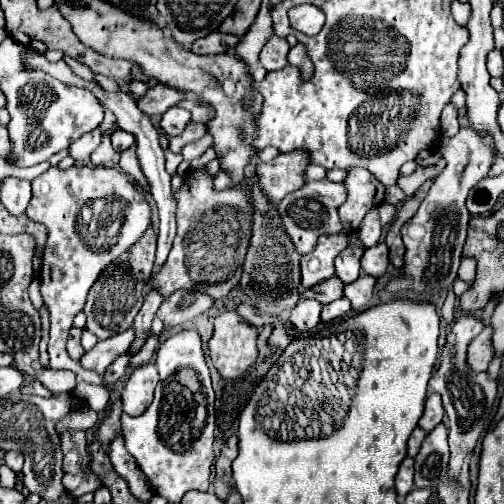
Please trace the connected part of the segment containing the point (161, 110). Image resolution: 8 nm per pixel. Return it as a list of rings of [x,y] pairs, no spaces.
[[[158,83],[152,89],[148,89],[148,93],[138,101],[138,107],[150,117],[150,119],[160,119],[170,107],[178,105],[180,101],[186,99],[186,93],[180,89],[174,89],[170,85]]]

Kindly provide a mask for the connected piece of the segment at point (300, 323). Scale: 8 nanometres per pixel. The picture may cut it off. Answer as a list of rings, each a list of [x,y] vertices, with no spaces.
[[[302,297],[298,305],[290,311],[290,323],[298,331],[310,331],[320,323],[320,311],[322,311],[322,305],[318,301]]]

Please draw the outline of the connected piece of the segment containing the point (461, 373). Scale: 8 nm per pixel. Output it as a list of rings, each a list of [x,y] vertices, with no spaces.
[[[460,315],[452,331],[446,339],[446,345],[442,349],[442,363],[434,371],[428,387],[442,397],[444,411],[448,415],[448,445],[450,445],[450,465],[448,465],[448,479],[458,481],[462,473],[464,457],[474,449],[480,433],[484,431],[486,423],[490,421],[494,399],[496,399],[496,381],[488,379],[486,373],[474,373],[466,365],[466,349],[468,343],[484,329],[484,325],[474,315]]]

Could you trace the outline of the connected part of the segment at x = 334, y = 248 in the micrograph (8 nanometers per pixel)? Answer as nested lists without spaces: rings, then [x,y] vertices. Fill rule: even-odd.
[[[346,233],[320,235],[316,249],[308,255],[302,255],[302,263],[300,263],[302,287],[308,289],[308,287],[332,277],[334,275],[334,259],[346,247],[348,247]]]

